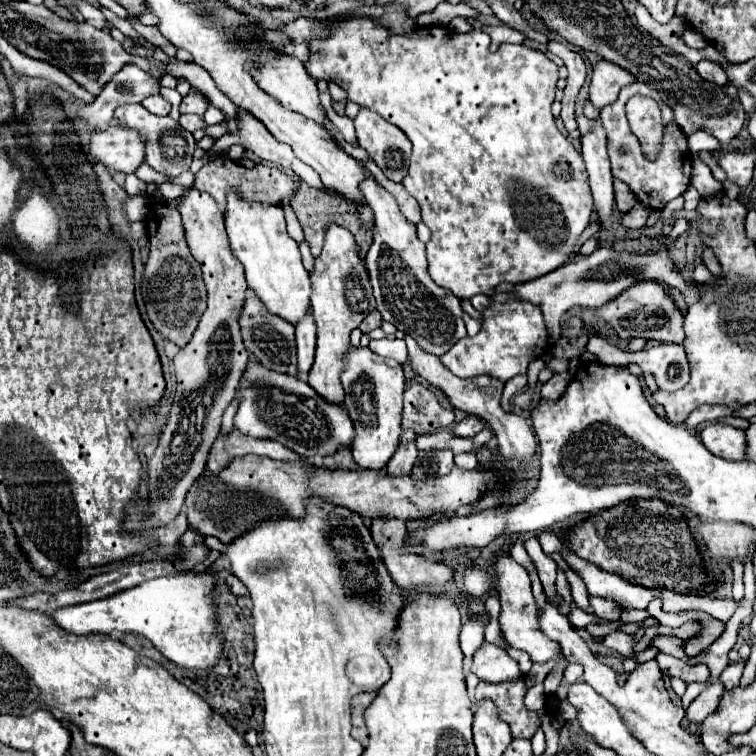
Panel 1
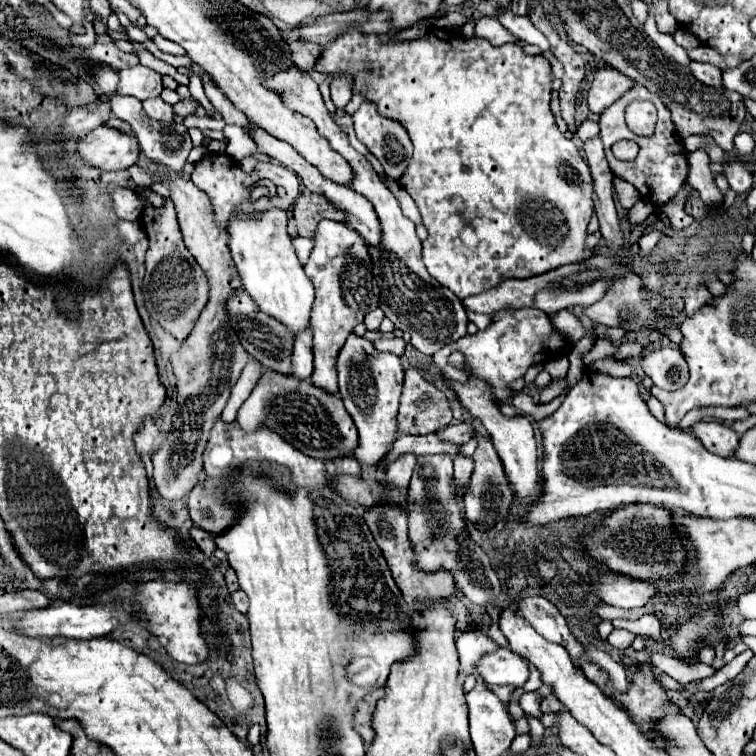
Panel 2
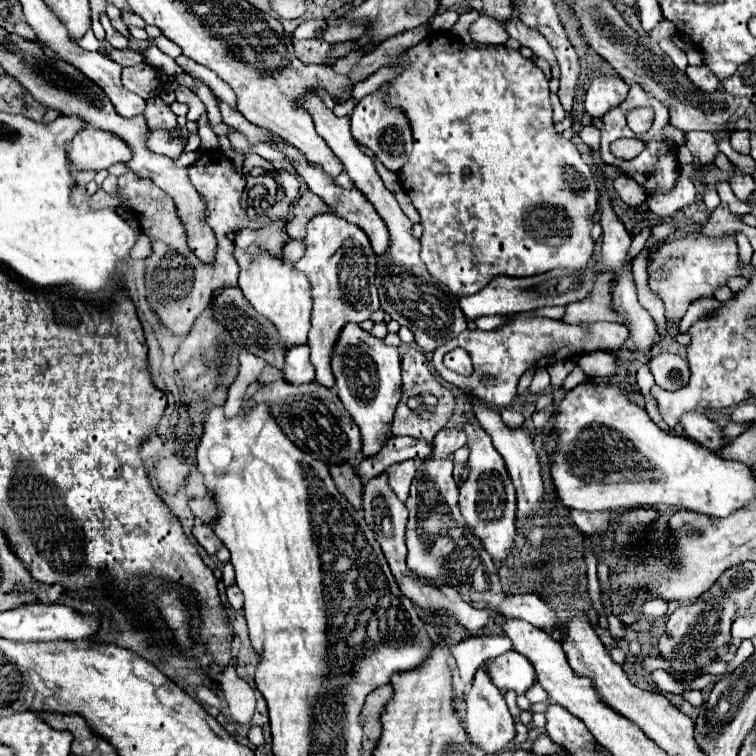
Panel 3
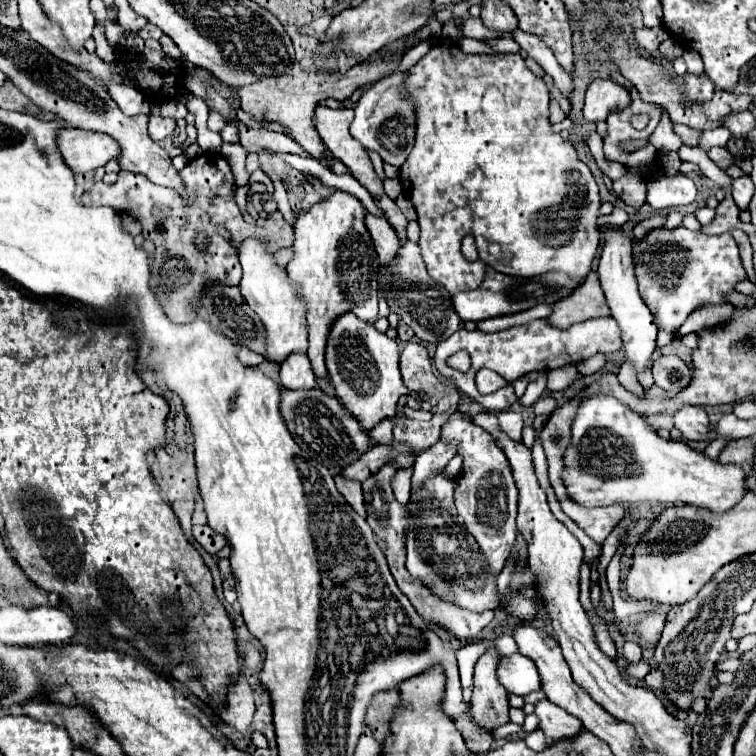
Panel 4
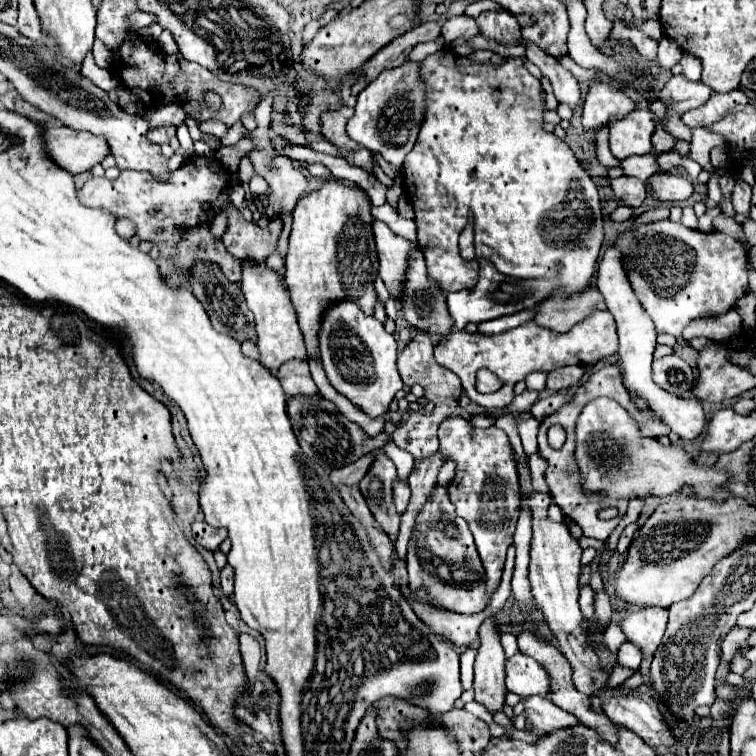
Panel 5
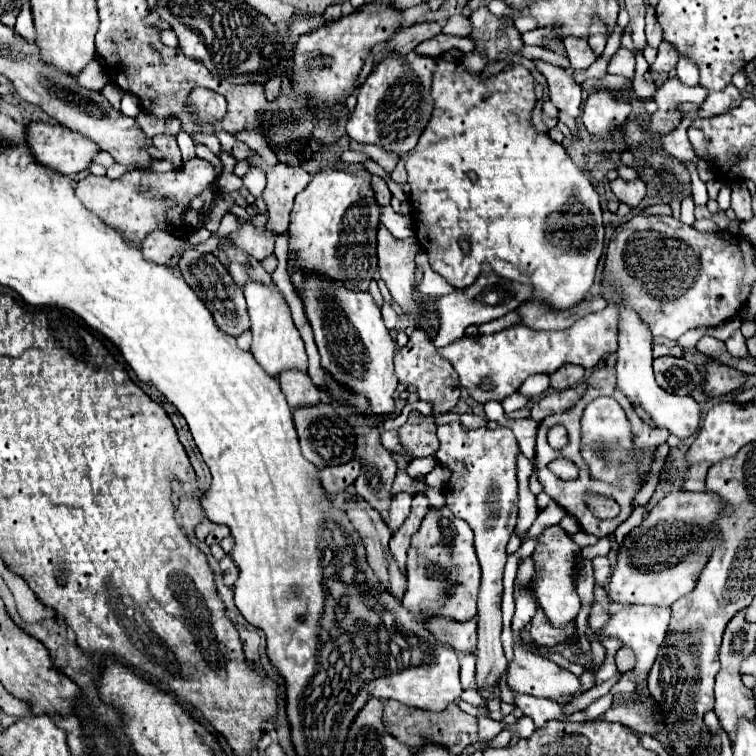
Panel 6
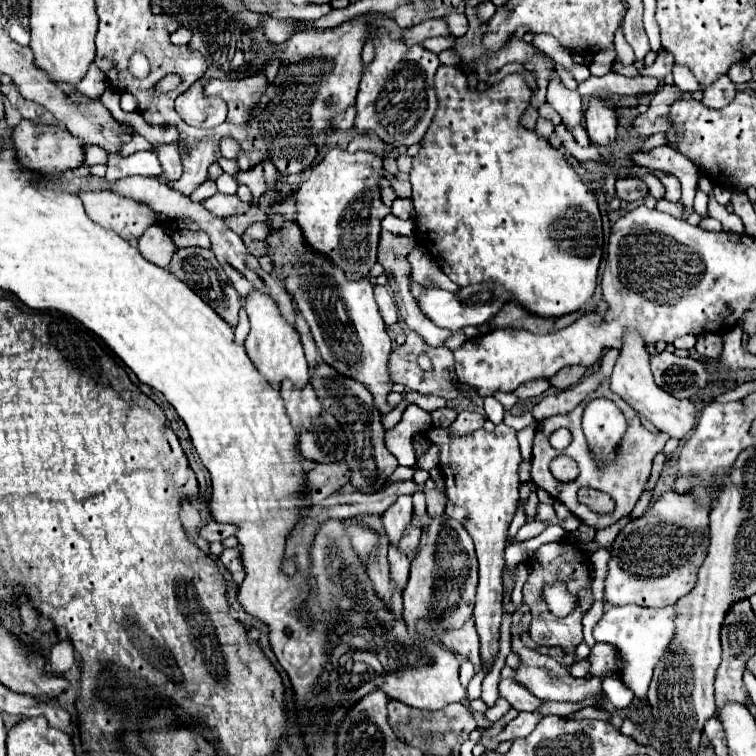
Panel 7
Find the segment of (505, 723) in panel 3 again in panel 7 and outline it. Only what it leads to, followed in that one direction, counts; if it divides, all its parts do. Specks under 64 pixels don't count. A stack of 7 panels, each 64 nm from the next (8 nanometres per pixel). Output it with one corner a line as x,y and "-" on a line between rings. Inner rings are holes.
498,424
492,432
486,430
476,430
472,434
460,436
460,438
450,438
446,428
434,428
430,432
430,440
440,446
440,470
446,480
446,516
458,520
468,534
474,540
476,546
476,556
478,556
478,566
480,566
480,582
476,590
476,606
474,606
474,622
476,630
480,636
480,654
484,656
484,664
494,662
496,652
498,652
498,636
500,636
500,620
502,620
502,568
504,568
504,548
506,548
506,538
508,538
508,526
512,522
516,502
518,502
518,466
522,462
518,440
516,440
516,430

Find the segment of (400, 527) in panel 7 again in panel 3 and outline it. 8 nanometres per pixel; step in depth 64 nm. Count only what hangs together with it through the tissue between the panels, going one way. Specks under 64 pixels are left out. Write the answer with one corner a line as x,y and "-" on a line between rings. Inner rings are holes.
412,460
394,464
392,468
388,468
388,476
390,476
388,478
388,484
396,492
396,496
398,496
400,502
406,502
408,500
408,490
410,490
414,472
416,472
416,466
414,466

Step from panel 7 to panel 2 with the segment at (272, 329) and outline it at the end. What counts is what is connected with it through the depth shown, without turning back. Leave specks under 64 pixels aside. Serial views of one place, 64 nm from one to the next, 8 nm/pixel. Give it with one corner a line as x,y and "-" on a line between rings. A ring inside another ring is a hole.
272,208
262,214
260,220
250,216
236,216
228,226
228,246
242,278
242,286
248,296
258,304
258,310
280,320
292,336
298,336
310,326
310,312
314,304
314,286
298,262
292,238
286,232
288,216
284,210

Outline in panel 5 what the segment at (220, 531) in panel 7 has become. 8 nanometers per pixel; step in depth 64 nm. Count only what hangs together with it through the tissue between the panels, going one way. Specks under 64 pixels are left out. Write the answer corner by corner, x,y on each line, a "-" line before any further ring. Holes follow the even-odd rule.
194,522
192,524
192,534
194,534
194,540
208,550
216,550
220,546
220,542
228,538
226,528
214,528
206,522

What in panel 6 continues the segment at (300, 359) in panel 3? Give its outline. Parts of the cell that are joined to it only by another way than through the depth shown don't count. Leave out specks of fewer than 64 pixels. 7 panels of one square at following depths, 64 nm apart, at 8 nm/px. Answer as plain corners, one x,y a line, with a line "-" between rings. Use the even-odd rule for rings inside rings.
284,372
284,376
280,376
278,382
292,410
304,408
304,406
316,406
320,402
320,390
310,380
308,374

